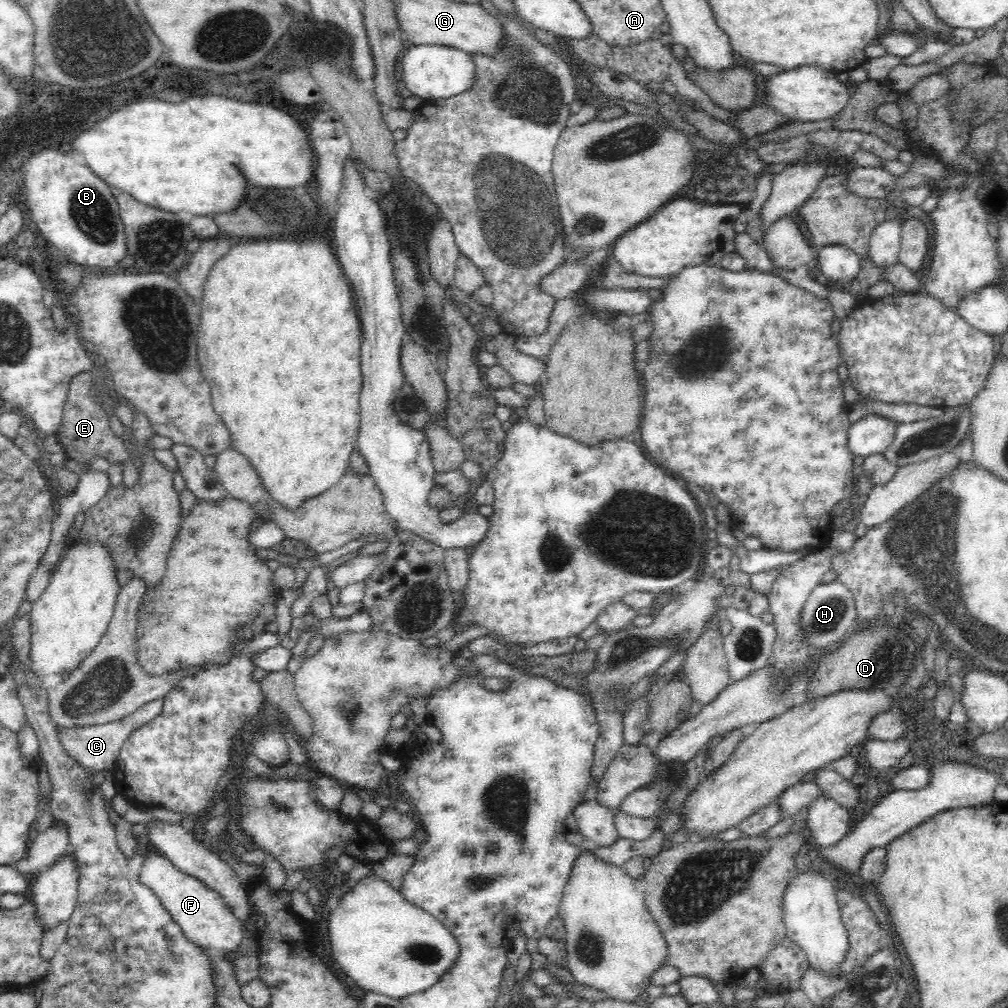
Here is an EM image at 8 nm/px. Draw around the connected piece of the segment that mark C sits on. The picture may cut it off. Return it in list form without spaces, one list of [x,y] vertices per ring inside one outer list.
[[[163,698],[144,704],[130,716],[120,721],[112,721],[103,725],[74,727],[72,730],[57,732],[60,743],[70,757],[78,761],[85,769],[93,773],[112,772],[115,768],[124,742],[140,725],[154,719],[163,710]]]

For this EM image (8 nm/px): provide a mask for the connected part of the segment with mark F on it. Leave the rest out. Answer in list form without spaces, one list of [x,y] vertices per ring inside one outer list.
[[[156,850],[145,853],[138,877],[142,885],[154,891],[154,895],[158,897],[162,907],[166,909],[166,912],[170,913],[170,917],[174,919],[174,922],[178,923],[178,928],[182,929],[184,937],[190,940],[190,943],[222,956],[237,950],[245,932],[244,922],[233,913],[233,910],[226,904],[224,897],[219,892],[216,892],[212,887],[206,886],[200,879],[176,869],[164,855],[156,852]]]

